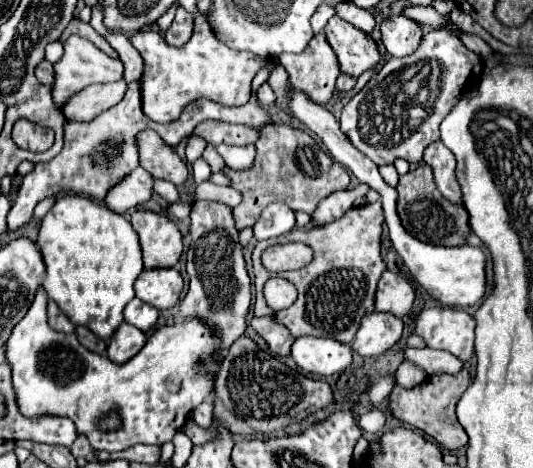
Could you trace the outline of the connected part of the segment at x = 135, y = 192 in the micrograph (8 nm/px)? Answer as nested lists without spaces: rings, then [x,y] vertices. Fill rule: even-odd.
[[[137,168],[129,176],[125,176],[115,188],[109,190],[105,204],[113,212],[125,216],[127,210],[135,208],[139,202],[147,202],[151,196],[153,196],[153,176],[143,168]]]

